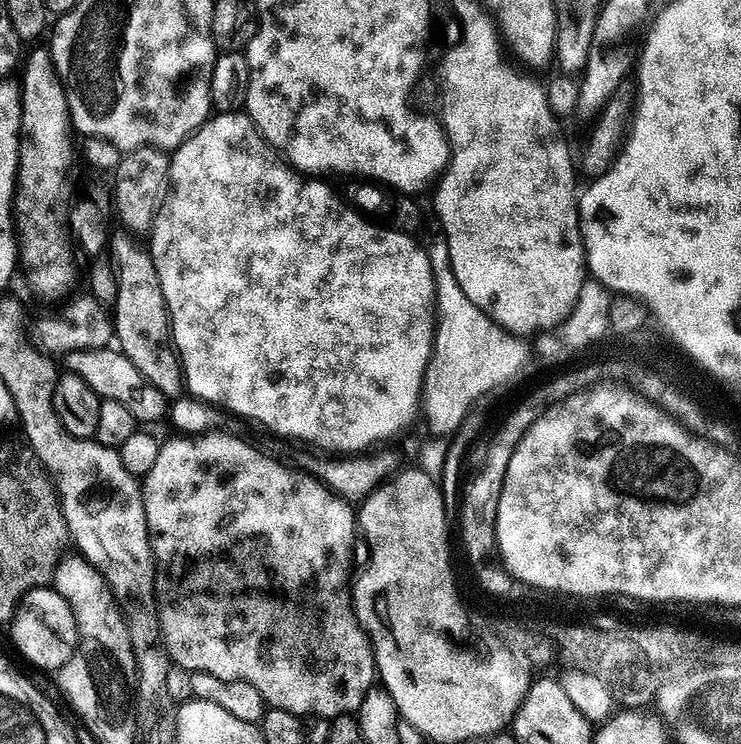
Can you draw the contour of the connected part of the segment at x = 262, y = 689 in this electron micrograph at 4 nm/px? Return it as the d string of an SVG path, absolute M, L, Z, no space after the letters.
M138 430L134 434L130 434L130 438L126 442L122 442L122 446L118 451L122 458L122 466L126 466L126 470L130 470L132 476L142 478L144 517L146 518L146 526L148 527L152 557L156 560L156 586L158 589L158 607L160 610L160 629L162 630L162 638L164 639L164 645L168 651L169 660L172 661L175 667L184 668L190 673L205 672L206 674L214 674L214 678L250 682L250 686L256 687L256 689L258 689L258 694L262 694L264 703L268 708L290 710L290 714L298 714L299 716L323 716L325 718L335 718L337 716L359 713L362 702L366 698L368 691L373 688L378 673L376 671L376 659L372 653L372 643L368 640L368 635L364 632L363 625L360 624L356 617L355 609L352 608L352 589L350 587L350 581L354 576L354 571L352 572L352 547L356 544L356 536L358 540L357 509L353 507L349 501L342 499L337 492L333 492L319 476L313 474L311 471L308 471L309 473L299 472L296 468L287 468L282 461L275 460L274 457L267 456L264 452L259 452L254 445L247 444L242 437L231 436L228 430L209 430L199 434L176 434L173 435L173 440L166 441L157 452L156 440L148 432L151 431Z

